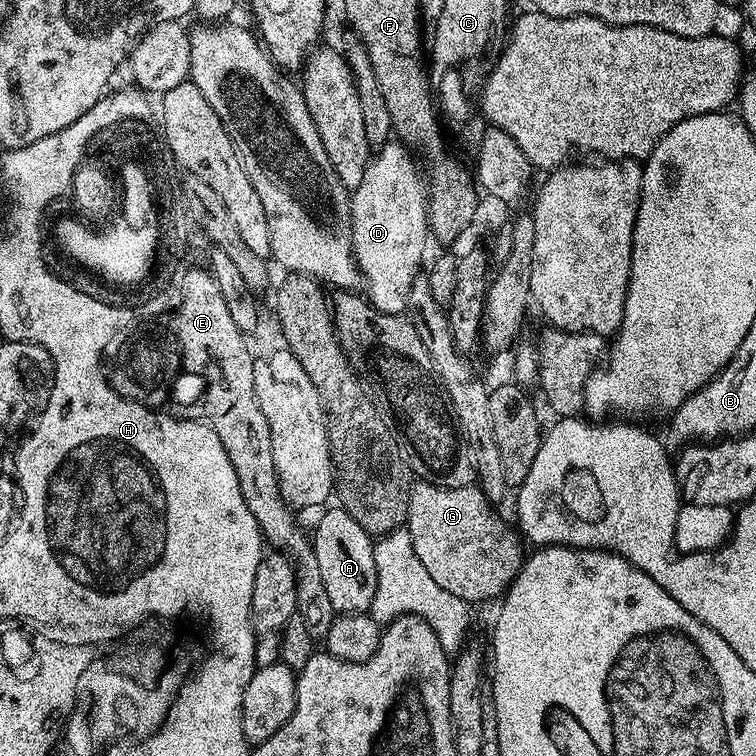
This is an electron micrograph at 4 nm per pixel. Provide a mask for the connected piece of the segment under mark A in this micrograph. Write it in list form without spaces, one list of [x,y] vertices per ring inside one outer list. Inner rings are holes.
[[[332,506],[316,524],[316,533],[311,533],[312,549],[318,558],[318,570],[326,585],[330,606],[337,614],[349,612],[367,613],[374,602],[376,593],[376,567],[374,566],[373,537],[368,535],[345,508]]]

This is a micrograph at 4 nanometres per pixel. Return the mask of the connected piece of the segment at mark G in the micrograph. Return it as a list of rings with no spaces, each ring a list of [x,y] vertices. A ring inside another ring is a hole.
[[[427,482],[413,483],[406,521],[410,542],[414,546],[414,554],[418,554],[418,562],[426,566],[426,574],[430,574],[442,590],[450,590],[450,594],[458,594],[458,598],[475,602],[503,597],[514,583],[520,567],[524,565],[526,551],[520,545],[522,540],[517,529],[511,523],[504,524],[503,518],[496,512],[499,511],[485,498],[479,486],[443,488]]]

